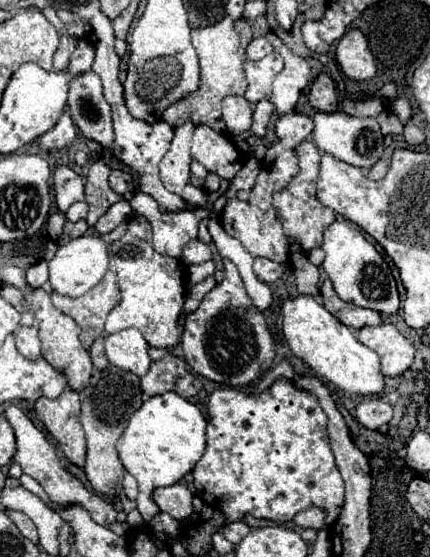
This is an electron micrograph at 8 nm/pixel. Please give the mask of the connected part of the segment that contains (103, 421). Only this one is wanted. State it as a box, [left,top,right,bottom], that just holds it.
[79,365,143,513]

